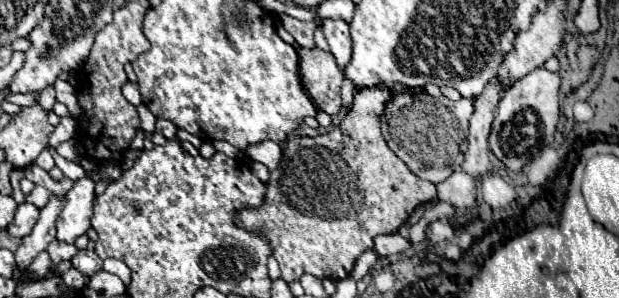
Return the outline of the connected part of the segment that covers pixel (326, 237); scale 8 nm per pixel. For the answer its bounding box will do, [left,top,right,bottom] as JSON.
[237,89,435,281]

